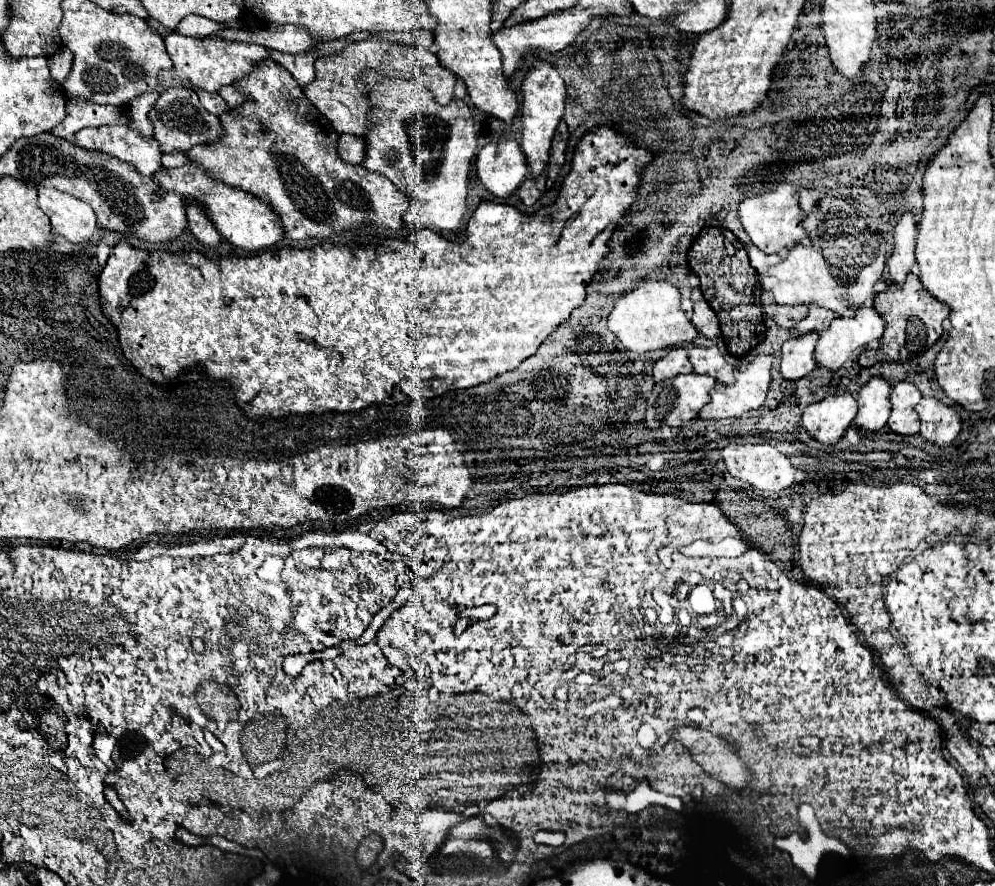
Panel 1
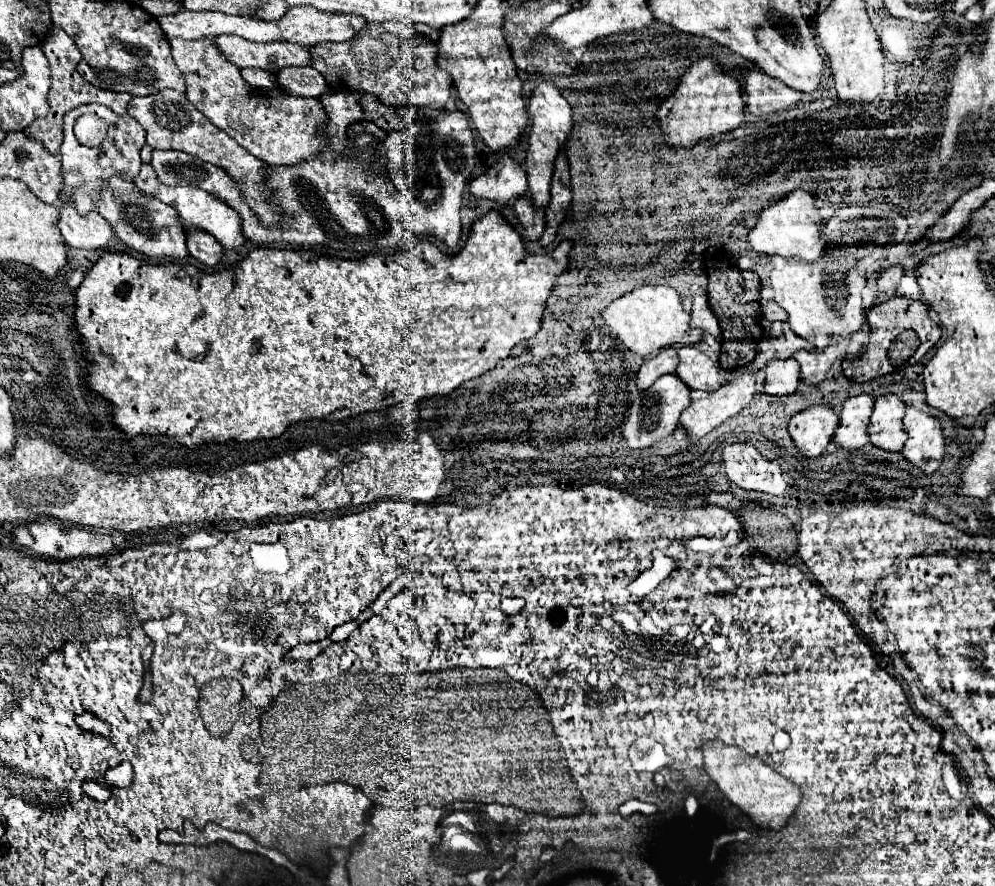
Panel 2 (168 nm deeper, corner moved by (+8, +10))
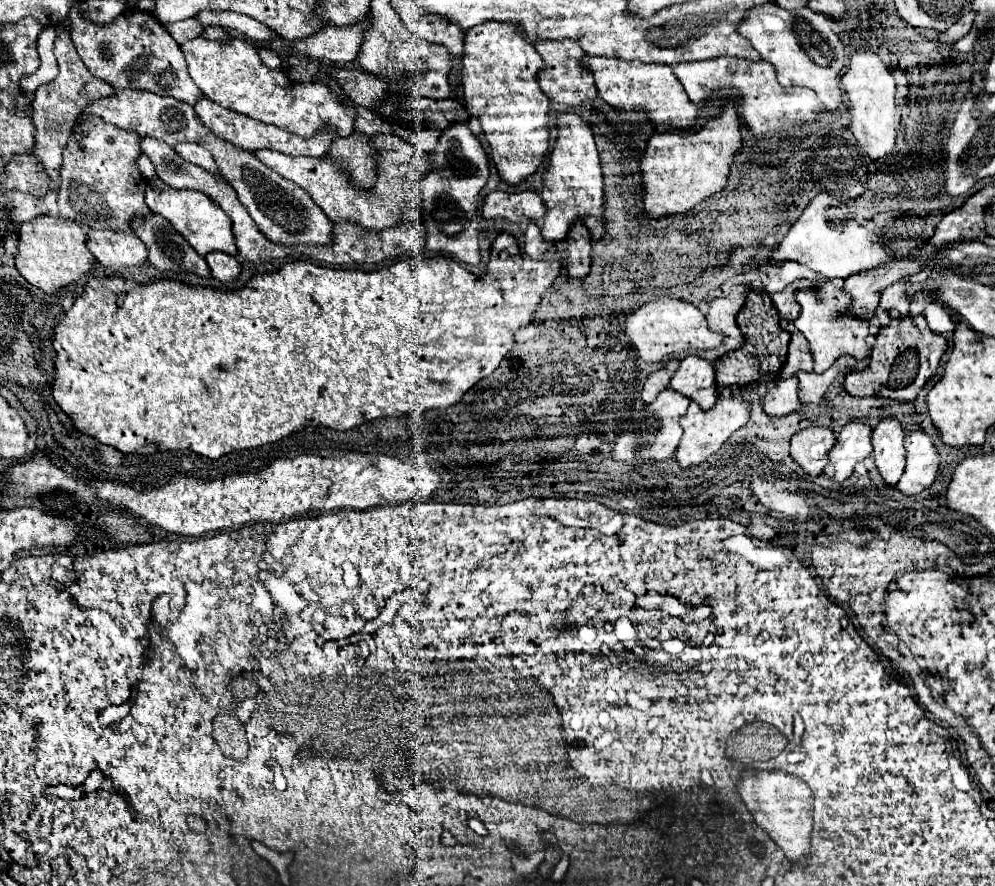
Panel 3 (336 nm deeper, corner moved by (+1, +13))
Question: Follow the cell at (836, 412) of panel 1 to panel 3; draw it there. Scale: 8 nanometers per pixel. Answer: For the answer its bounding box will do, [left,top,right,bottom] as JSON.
[791,426,835,476]

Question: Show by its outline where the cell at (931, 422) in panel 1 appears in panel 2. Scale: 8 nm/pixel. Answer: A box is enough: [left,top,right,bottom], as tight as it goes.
[902,407,944,467]

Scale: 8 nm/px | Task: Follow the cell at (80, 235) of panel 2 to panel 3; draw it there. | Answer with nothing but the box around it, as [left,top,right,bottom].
[87,230,147,272]

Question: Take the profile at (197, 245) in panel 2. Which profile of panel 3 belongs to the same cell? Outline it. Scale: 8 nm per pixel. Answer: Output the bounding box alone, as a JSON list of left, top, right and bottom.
[205,252,241,282]

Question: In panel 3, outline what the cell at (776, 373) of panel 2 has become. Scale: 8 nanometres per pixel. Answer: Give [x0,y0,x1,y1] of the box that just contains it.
[763,376,801,416]

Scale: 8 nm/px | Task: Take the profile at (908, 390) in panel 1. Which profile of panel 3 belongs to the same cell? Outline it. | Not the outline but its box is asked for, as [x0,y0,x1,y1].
[873,416,905,484]

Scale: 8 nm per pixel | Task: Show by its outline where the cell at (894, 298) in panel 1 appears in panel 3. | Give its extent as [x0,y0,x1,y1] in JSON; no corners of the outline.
[845,314,947,402]

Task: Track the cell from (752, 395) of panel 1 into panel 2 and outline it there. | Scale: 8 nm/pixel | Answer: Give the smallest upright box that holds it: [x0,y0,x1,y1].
[680,375,754,441]

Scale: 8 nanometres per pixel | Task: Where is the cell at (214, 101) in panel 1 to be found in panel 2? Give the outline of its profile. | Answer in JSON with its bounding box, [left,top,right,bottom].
[170,37,328,165]

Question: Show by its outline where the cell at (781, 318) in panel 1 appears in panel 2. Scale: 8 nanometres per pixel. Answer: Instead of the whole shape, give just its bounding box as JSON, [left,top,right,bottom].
[762,301,788,321]

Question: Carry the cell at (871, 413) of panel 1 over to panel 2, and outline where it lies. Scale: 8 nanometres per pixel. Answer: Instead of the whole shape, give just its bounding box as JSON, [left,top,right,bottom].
[834,395,874,451]

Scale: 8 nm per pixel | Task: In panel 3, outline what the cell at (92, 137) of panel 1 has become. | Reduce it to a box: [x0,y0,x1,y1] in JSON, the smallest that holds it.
[57,118,149,230]

